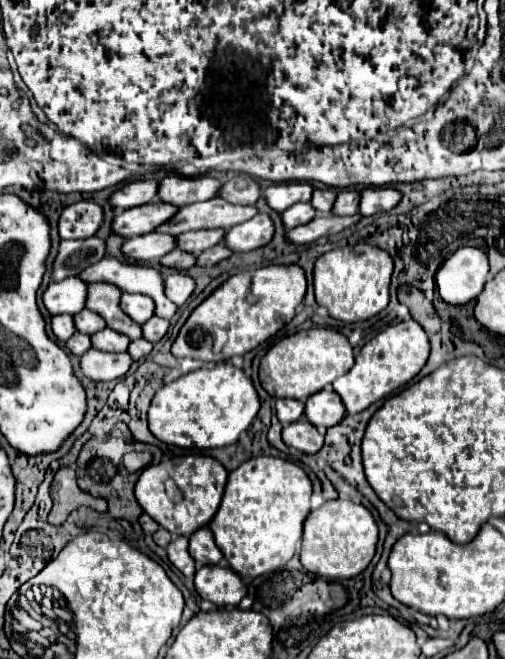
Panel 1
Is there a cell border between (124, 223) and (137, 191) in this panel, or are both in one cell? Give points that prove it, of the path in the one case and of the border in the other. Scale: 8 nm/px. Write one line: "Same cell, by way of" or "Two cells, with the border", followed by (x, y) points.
Two cells, with the border (118, 211), (131, 209), (132, 207), (139, 207), (140, 205), (147, 205), (150, 204), (152, 201), (157, 200), (157, 198), (159, 198)

